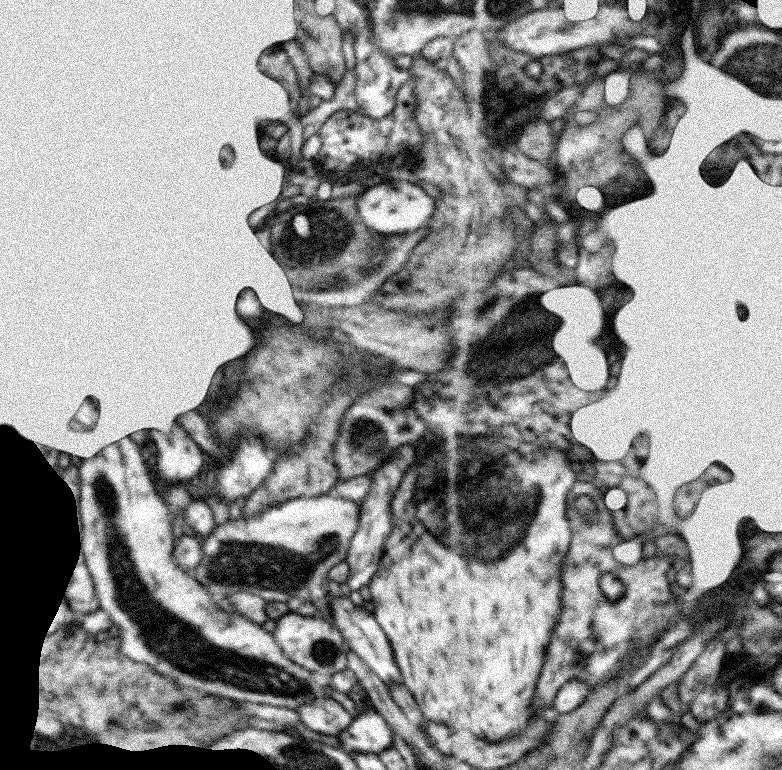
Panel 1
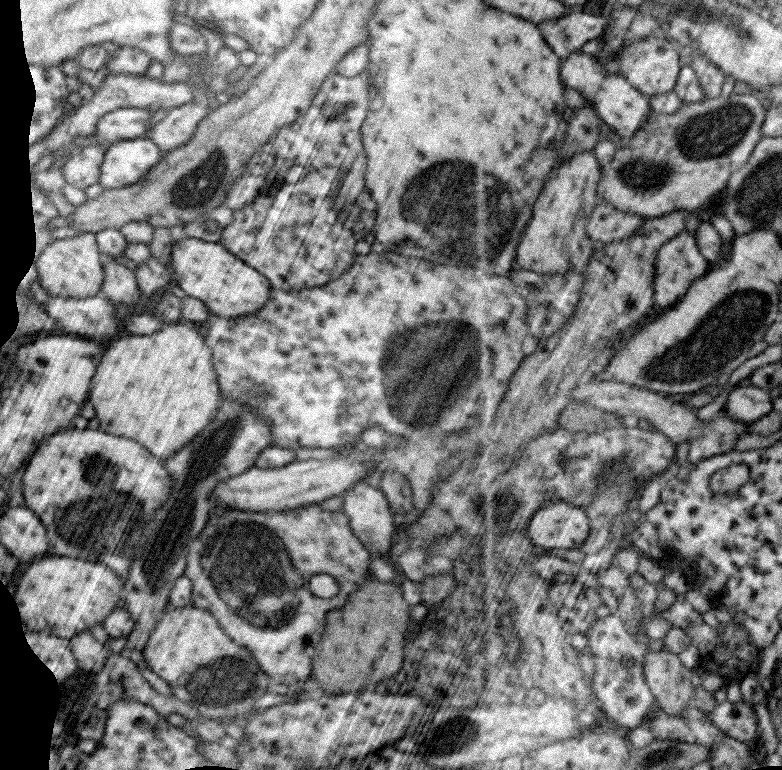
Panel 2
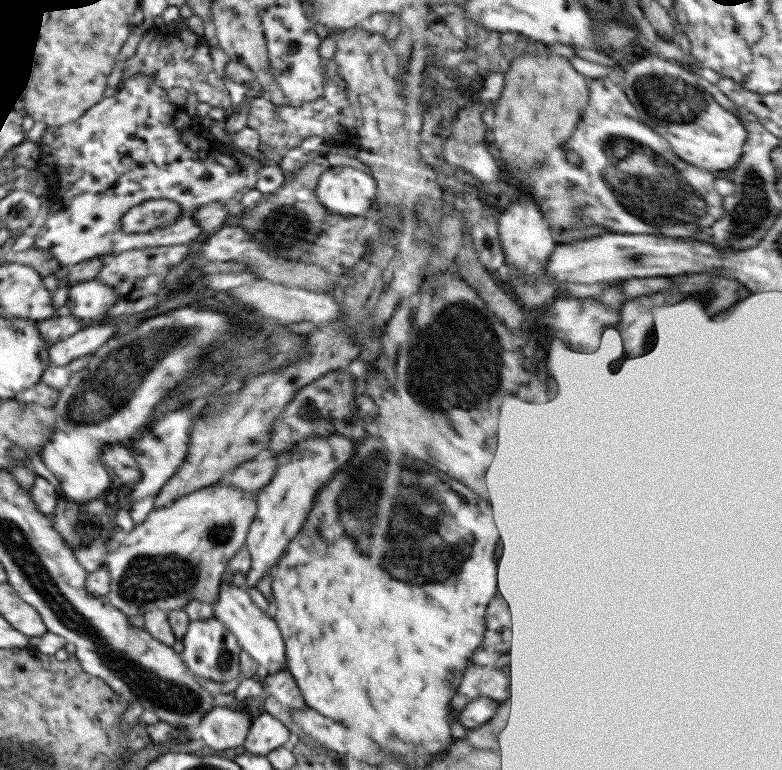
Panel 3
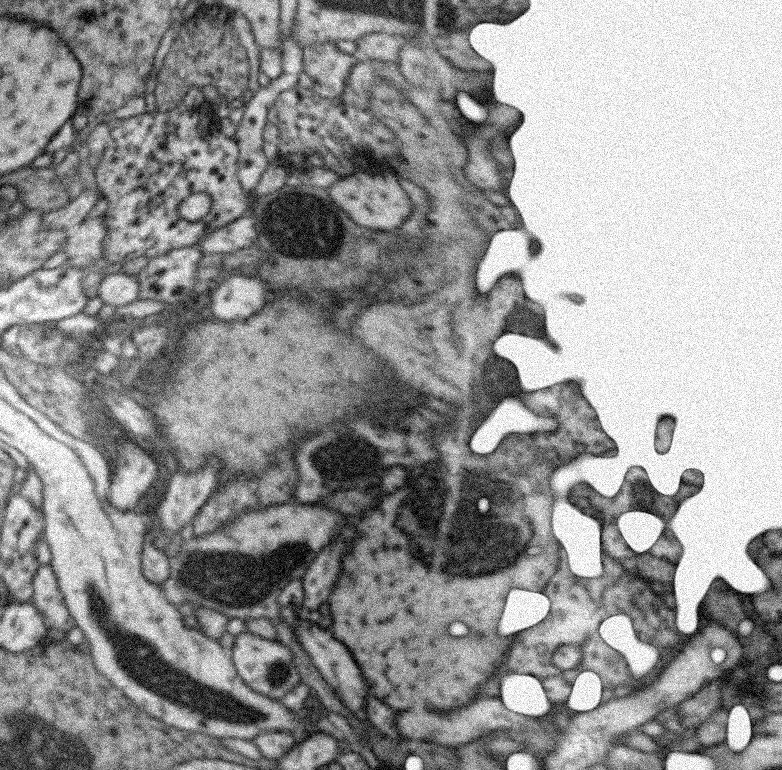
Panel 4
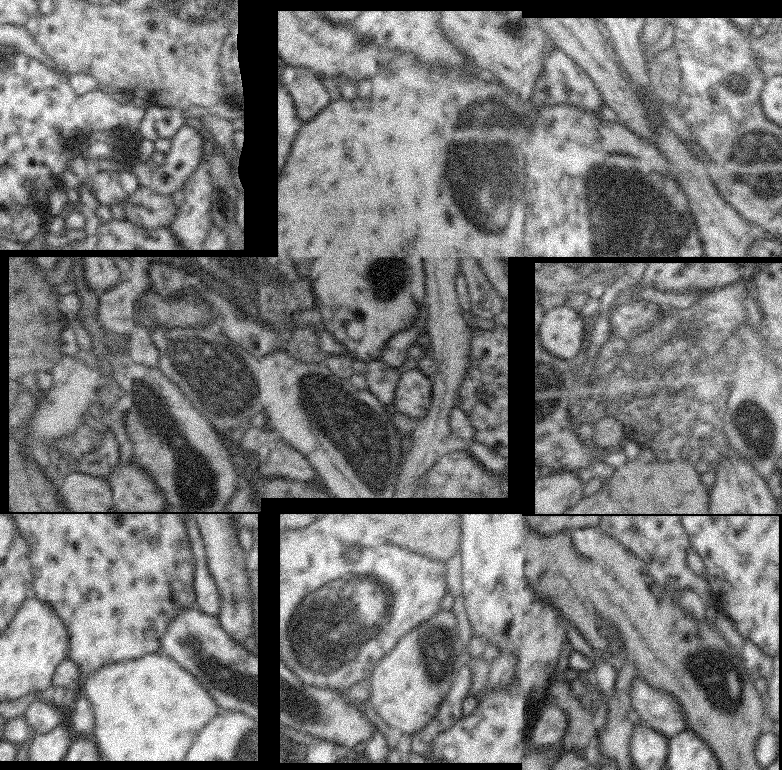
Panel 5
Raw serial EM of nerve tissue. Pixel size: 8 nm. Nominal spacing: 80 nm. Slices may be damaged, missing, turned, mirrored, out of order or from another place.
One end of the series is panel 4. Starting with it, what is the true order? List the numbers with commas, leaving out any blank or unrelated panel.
4, 1, 3, 2, 5

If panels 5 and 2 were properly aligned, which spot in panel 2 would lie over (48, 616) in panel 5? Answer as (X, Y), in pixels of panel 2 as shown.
(249, 296)

